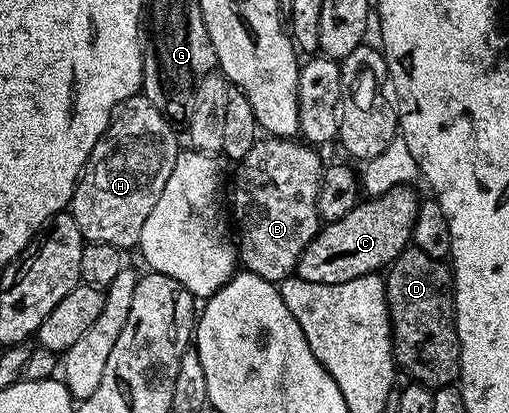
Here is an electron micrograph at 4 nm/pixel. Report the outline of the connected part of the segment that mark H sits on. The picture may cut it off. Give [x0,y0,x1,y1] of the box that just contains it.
[71,95,179,251]

